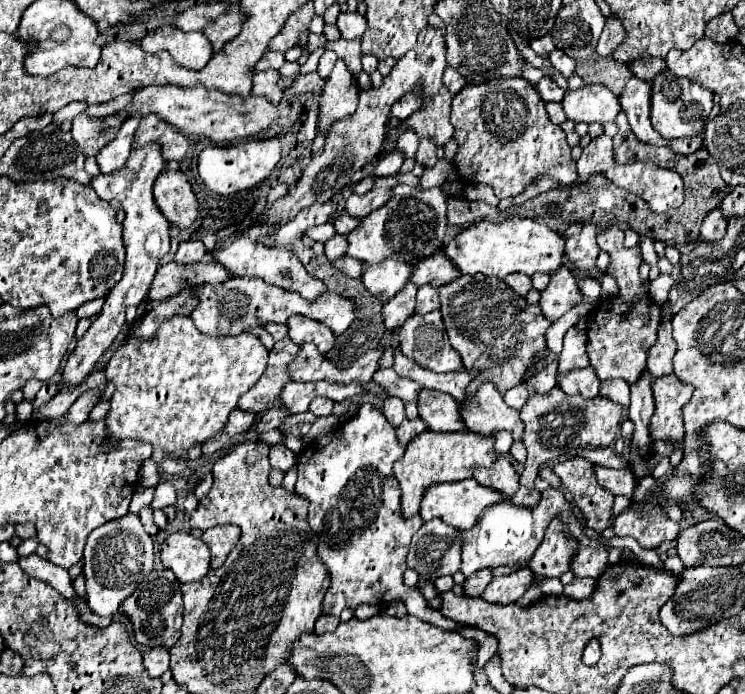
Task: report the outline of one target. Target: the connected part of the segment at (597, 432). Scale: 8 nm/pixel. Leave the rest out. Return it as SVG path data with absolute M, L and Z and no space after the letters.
M553 387L547 393L537 393L535 389L529 389L529 399L525 401L521 411L521 421L525 423L523 443L529 451L529 457L519 479L519 491L511 499L511 503L533 507L539 501L539 491L535 489L535 477L539 473L539 465L549 461L573 459L577 451L585 447L597 449L611 445L623 423L623 407L607 397L595 397L595 399L569 397L559 387Z

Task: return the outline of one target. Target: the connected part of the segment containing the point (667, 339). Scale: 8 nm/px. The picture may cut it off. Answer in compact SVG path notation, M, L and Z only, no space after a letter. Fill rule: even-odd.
M663 321L659 325L659 337L655 345L649 349L647 367L653 373L653 377L669 375L673 373L673 355L675 355L675 339L671 337L671 321Z

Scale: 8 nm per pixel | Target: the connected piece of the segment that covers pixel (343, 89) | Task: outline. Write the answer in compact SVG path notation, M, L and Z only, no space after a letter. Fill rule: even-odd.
M343 59L335 63L335 69L325 79L325 87L319 101L319 129L323 133L329 131L335 119L347 117L357 109L357 83L355 77L349 73Z

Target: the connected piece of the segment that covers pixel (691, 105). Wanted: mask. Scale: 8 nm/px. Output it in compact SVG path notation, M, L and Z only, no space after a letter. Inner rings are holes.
M663 71L651 81L651 125L665 139L693 137L705 129L705 117L713 109L713 93L701 87L697 81L675 77L671 71Z

